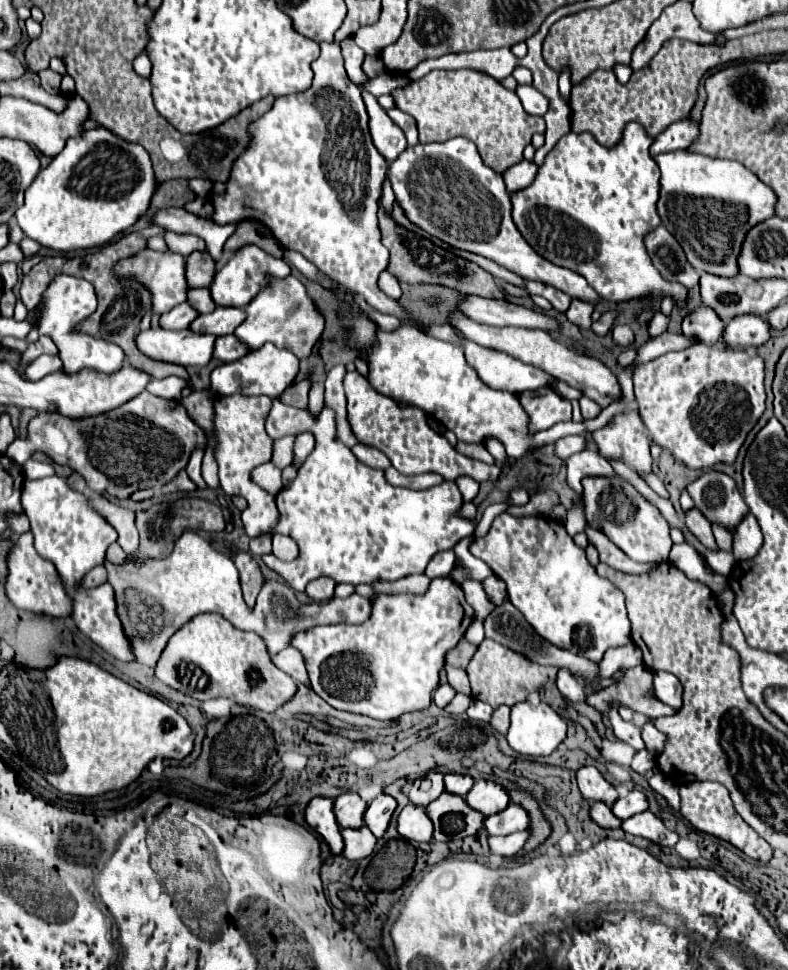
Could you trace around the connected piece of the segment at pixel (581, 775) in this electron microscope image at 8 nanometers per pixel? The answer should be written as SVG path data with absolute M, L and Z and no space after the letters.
M582 766L576 772L576 780L578 780L580 794L588 802L604 802L610 806L618 798L616 788L610 782L606 782L604 776L594 766Z

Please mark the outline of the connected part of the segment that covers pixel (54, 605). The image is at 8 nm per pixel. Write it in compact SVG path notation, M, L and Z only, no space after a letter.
M30 532L22 534L16 540L14 550L8 556L8 564L10 564L10 574L6 578L8 598L12 600L12 604L16 608L57 618L66 618L71 615L72 600L66 594L62 580L53 563L38 556L38 552L34 550Z

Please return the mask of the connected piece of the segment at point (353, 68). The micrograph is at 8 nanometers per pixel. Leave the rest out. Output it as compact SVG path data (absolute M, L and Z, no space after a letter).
M346 38L340 42L340 48L342 48L342 56L344 56L344 68L348 72L348 78L356 84L360 82L366 82L368 78L364 76L362 72L362 60L364 60L364 52L352 42L352 38Z

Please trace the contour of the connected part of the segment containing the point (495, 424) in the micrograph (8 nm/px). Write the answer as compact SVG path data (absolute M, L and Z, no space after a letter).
M400 326L392 332L378 330L376 342L366 348L364 352L368 364L368 382L380 394L422 408L428 416L438 420L446 430L452 430L460 442L468 444L484 444L488 438L496 438L504 444L506 454L512 458L524 458L528 452L546 446L548 442L556 442L568 434L586 434L600 430L612 416L636 410L636 400L632 392L630 368L618 374L622 386L622 400L612 402L604 408L596 418L582 420L582 422L558 422L554 428L530 432L530 416L518 402L518 396L512 392L492 390L488 388L478 372L470 368L462 356L462 348L436 340L418 328Z

